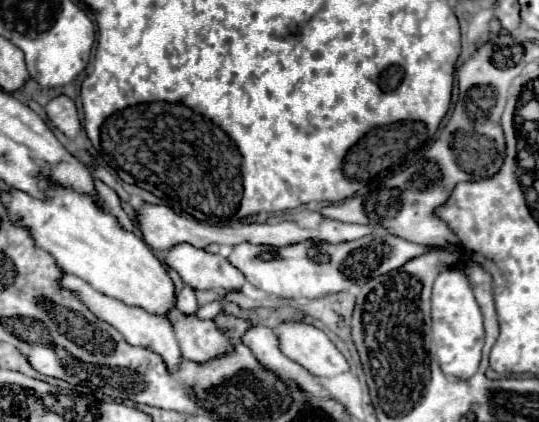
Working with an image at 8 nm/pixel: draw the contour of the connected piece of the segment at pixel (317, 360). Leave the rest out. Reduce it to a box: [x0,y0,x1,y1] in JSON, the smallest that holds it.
[276,322,348,378]

